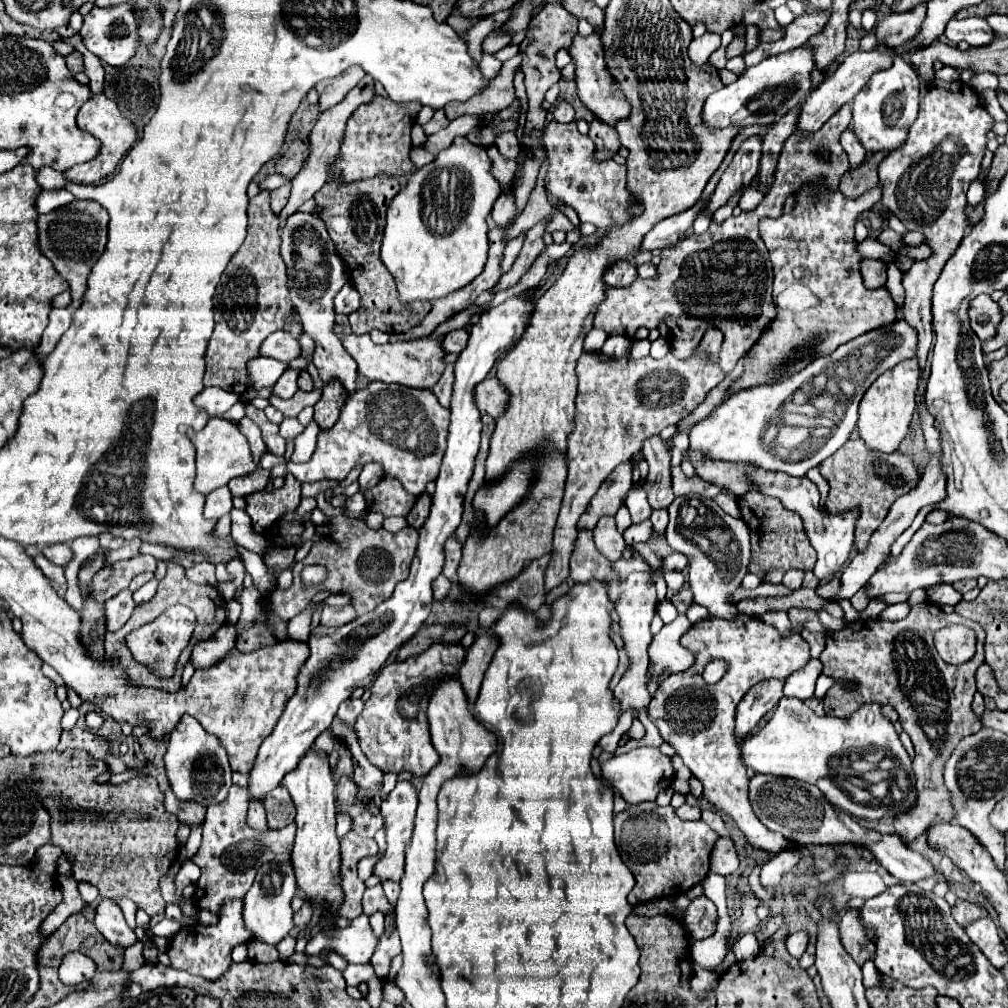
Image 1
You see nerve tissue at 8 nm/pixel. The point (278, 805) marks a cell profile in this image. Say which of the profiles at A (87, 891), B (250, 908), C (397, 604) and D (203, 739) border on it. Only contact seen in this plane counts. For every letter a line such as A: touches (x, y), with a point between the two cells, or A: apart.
A: apart
B: apart
C: touches (269, 792)
D: apart

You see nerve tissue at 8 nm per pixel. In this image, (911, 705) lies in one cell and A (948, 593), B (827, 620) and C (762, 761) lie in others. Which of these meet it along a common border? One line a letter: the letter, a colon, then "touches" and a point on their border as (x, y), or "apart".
A: touches (932, 602)
B: touches (836, 631)
C: touches (854, 710)

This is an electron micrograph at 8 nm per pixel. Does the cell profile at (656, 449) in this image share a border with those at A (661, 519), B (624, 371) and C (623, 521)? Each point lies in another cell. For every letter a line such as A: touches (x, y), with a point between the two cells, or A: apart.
A: touches (660, 508)
B: touches (647, 439)
C: apart

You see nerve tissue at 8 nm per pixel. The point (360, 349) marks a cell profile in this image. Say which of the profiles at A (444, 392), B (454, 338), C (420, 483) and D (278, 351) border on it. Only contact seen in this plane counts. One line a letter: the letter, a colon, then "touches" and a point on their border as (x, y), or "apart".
A: touches (439, 377)
B: touches (444, 347)
C: touches (400, 385)
D: apart

